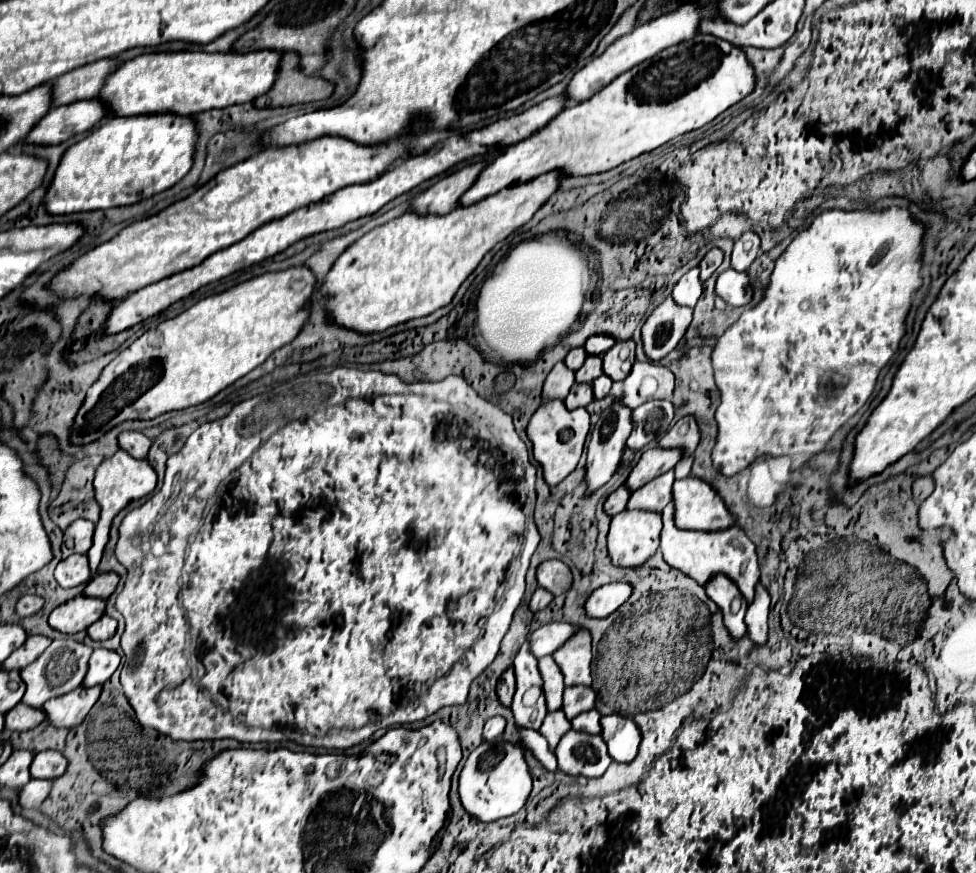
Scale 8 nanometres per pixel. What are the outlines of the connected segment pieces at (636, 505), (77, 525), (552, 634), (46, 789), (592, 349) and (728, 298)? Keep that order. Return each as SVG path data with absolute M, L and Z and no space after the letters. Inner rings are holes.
M668 471L666 475L660 475L646 483L644 487L636 489L626 509L642 509L642 511L654 511L660 513L670 501L672 501L672 483L674 483L674 471Z
M86 519L74 521L64 531L64 545L62 545L64 557L68 557L72 553L88 553L90 545L92 545L92 535L94 535L94 523L86 521Z
M546 623L540 629L532 631L528 635L528 643L530 643L530 653L540 659L544 655L552 655L554 649L558 649L558 645L562 645L562 641L566 641L566 637L570 637L570 633L574 633L574 625L570 623Z
M30 779L18 793L18 805L22 809L38 809L50 793L50 785L52 783L44 779Z
M592 335L586 343L584 343L584 349L588 355L602 355L606 353L612 345L614 345L614 337L610 335Z
M734 269L724 271L716 281L716 295L722 297L732 307L746 305L752 297L752 287L748 283L748 275L738 273Z

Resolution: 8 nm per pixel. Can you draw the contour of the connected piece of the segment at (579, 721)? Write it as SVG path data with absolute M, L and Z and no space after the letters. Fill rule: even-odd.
M592 709L592 711L586 711L586 713L578 715L578 717L574 717L572 719L572 729L598 735L602 731L602 727L600 727L600 713L596 709Z

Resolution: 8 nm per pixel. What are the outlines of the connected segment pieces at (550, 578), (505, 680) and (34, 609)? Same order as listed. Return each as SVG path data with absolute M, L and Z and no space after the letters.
M560 559L544 561L536 571L536 579L538 585L550 591L552 595L562 595L572 587L572 571Z
M506 669L506 673L502 673L500 681L498 681L498 699L504 707L510 707L512 703L512 697L514 697L514 691L516 691L516 679L514 679L514 669Z
M24 595L18 603L16 603L16 615L18 617L30 617L34 613L38 613L44 605L44 599L38 595Z

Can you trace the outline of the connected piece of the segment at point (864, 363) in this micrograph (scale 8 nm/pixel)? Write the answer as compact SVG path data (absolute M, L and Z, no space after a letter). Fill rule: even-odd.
M890 205L886 209L880 211L872 211L872 209L854 209L854 211L844 211L844 209L828 209L824 213L820 213L812 225L808 229L802 229L792 243L788 245L788 249L776 259L776 267L770 275L770 281L764 289L762 299L746 309L740 319L726 329L726 333L716 341L714 351L712 351L712 367L714 367L714 381L716 381L716 389L720 391L720 405L716 409L716 423L718 423L718 435L716 435L716 445L712 449L712 465L716 467L718 473L722 475L736 475L740 471L744 471L748 465L752 465L758 457L762 455L770 455L770 457L790 457L792 459L792 467L790 471L800 469L804 463L808 463L812 457L816 457L818 453L822 453L828 445L828 441L832 439L832 435L848 421L852 419L862 405L868 401L868 397L872 395L874 387L876 387L876 379L882 371L882 367L892 359L892 355L898 351L900 339L906 333L906 317L910 313L914 295L920 291L922 287L922 253L924 253L924 235L926 235L928 225L924 221L914 219L910 207L898 207L898 205ZM910 275L910 289L906 287ZM816 423L822 423L822 429L816 427Z

